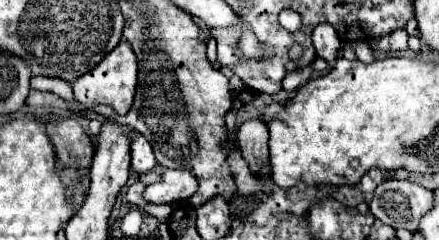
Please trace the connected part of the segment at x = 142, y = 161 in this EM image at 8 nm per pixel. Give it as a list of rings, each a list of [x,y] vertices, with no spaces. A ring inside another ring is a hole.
[[[129,129],[127,135],[131,135],[131,167],[137,173],[151,171],[157,165],[157,161],[155,161],[155,155],[153,155],[149,141],[135,129]]]

